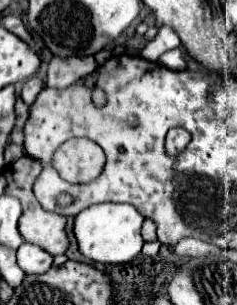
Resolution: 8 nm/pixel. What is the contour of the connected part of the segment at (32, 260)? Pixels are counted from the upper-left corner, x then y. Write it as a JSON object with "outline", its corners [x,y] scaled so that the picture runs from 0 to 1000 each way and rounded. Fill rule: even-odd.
{"outline":[[[93,797],[76,810],[76,869],[110,902],[186,895],[219,875],[219,836],[135,797]]]}

